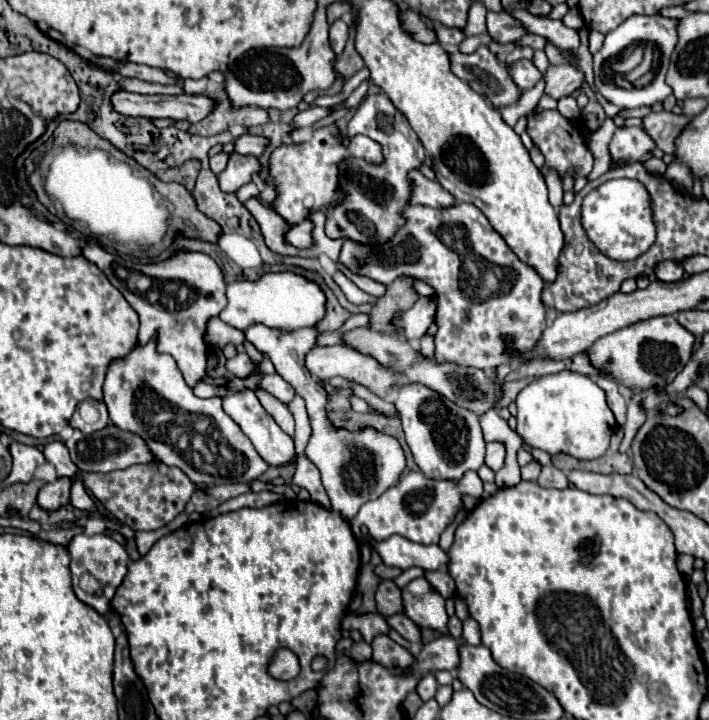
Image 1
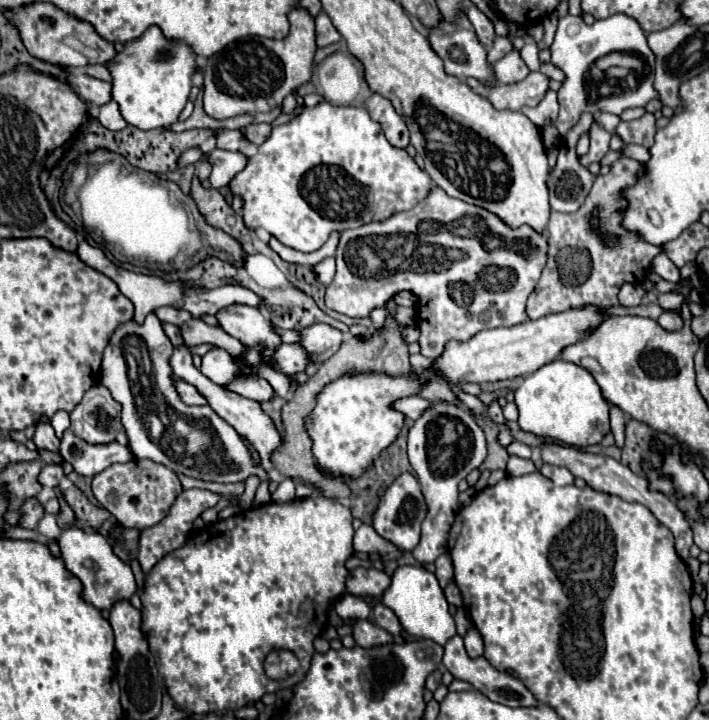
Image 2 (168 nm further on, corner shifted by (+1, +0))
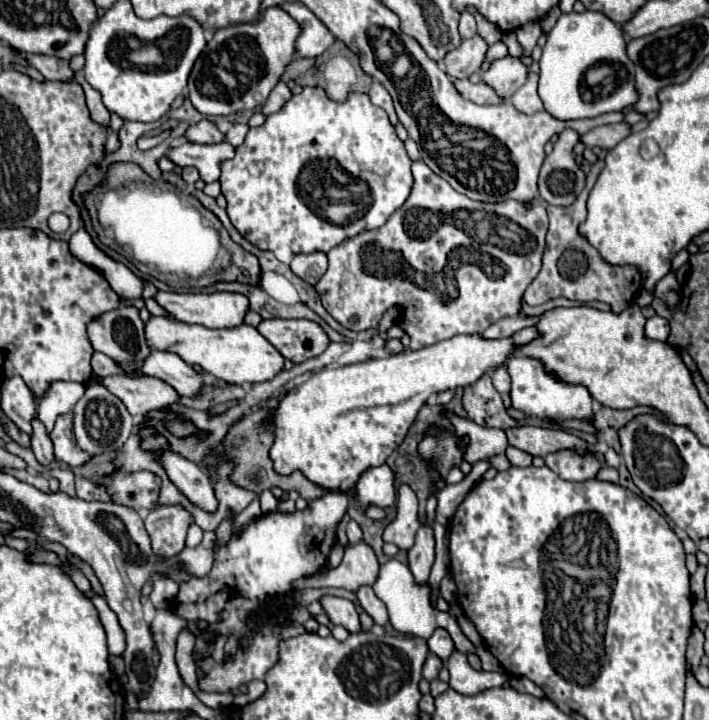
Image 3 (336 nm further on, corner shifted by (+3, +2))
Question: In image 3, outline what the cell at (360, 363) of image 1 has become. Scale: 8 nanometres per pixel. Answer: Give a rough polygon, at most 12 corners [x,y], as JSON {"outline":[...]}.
{"outline":[[150,316],[150,350],[228,384],[266,382],[282,354],[248,324]]}

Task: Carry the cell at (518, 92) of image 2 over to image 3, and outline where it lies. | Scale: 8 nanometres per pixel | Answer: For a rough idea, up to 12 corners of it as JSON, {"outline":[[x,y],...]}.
{"outline":[[454,80],[458,94],[476,104],[500,104],[484,82]]}

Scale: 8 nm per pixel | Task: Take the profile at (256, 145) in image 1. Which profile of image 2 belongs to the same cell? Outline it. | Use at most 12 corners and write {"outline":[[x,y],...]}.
{"outline":[[220,130],[218,148],[242,150],[250,144],[240,130]]}

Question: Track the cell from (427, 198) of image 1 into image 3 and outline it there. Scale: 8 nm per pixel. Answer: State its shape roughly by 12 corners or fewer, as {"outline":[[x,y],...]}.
{"outline":[[306,86],[220,184],[256,248],[324,252],[412,186],[368,94]]}

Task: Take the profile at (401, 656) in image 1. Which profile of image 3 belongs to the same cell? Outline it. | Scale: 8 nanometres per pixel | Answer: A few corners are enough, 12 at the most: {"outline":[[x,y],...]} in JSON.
{"outline":[[322,596],[320,604],[332,624],[362,632],[350,600]]}

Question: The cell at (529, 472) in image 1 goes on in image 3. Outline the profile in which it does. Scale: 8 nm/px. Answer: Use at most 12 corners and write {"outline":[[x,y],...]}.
{"outline":[[514,446],[506,448],[506,458],[514,466],[530,466],[532,456]]}

